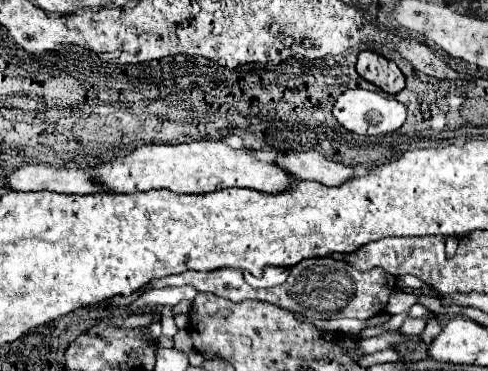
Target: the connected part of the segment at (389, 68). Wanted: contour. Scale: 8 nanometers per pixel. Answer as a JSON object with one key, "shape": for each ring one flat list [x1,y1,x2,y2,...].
{"shape":[[375,51,359,53,357,73,389,95,395,95,405,87,405,75,399,71,399,67]]}

